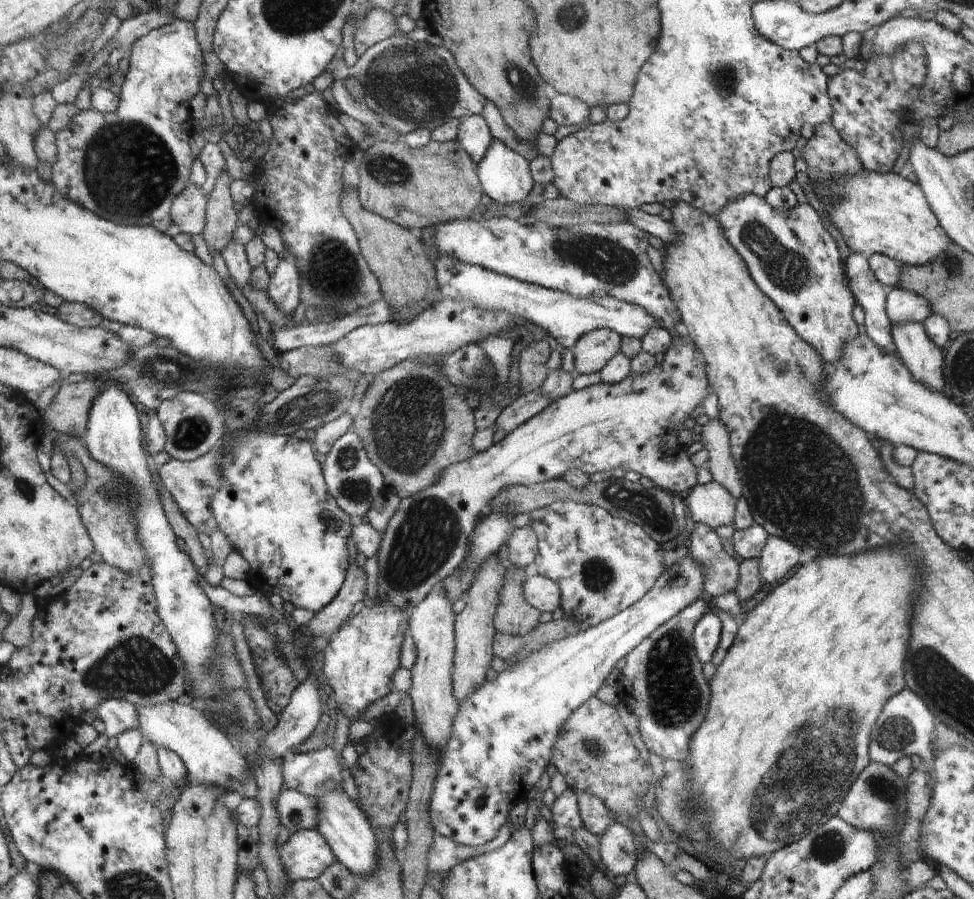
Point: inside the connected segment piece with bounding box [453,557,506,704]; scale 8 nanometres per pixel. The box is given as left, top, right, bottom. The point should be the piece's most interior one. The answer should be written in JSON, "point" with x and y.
{"point":[475,629]}

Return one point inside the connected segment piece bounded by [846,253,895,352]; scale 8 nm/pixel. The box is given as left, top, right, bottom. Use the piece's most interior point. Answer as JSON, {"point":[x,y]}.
{"point":[871,295]}

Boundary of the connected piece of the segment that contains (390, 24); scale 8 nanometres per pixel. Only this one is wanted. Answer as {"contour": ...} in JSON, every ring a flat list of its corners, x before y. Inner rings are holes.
{"contour":[[375,9,357,24,354,34,354,48,358,57,368,51,373,44,394,35,396,32,394,18,395,16,389,12]]}

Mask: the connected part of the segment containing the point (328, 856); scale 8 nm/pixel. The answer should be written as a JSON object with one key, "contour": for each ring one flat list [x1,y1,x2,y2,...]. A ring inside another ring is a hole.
{"contour":[[317,829,291,834,279,851,290,881,317,879,330,864,337,861,329,842]]}

